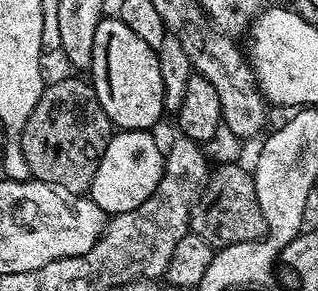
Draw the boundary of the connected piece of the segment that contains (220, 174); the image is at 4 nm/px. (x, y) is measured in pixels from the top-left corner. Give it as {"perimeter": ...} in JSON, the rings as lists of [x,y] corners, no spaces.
{"perimeter":[[[239,163],[234,164],[220,164],[218,168],[214,170],[208,176],[208,179],[202,185],[201,190],[199,190],[199,195],[191,206],[191,217],[190,217],[190,232],[196,233],[201,239],[205,239],[205,243],[209,243],[211,248],[218,251],[221,249],[229,249],[234,247],[237,243],[249,243],[250,241],[261,241],[268,236],[267,225],[265,221],[265,216],[261,213],[261,206],[257,201],[257,191],[254,190],[254,179],[252,174],[246,169],[243,170]]]}

